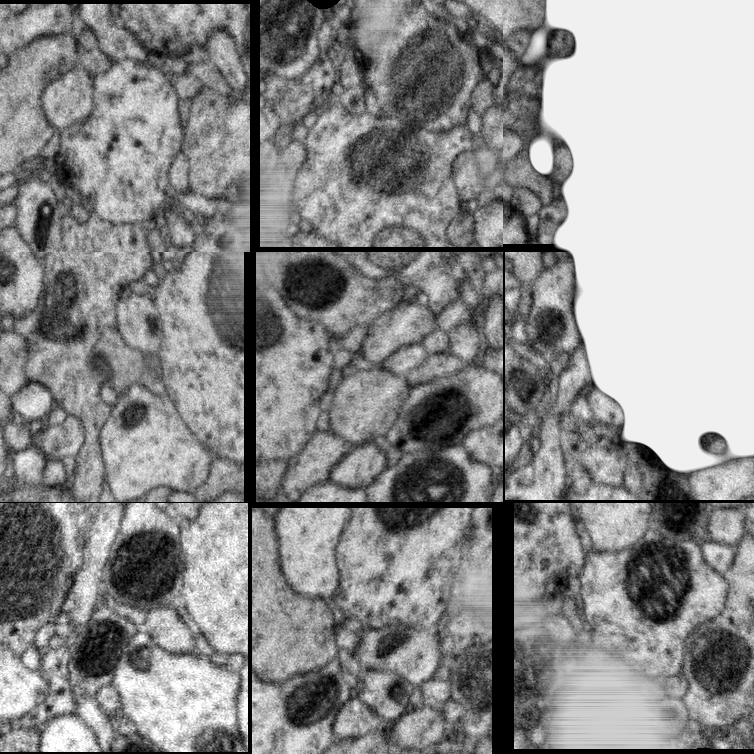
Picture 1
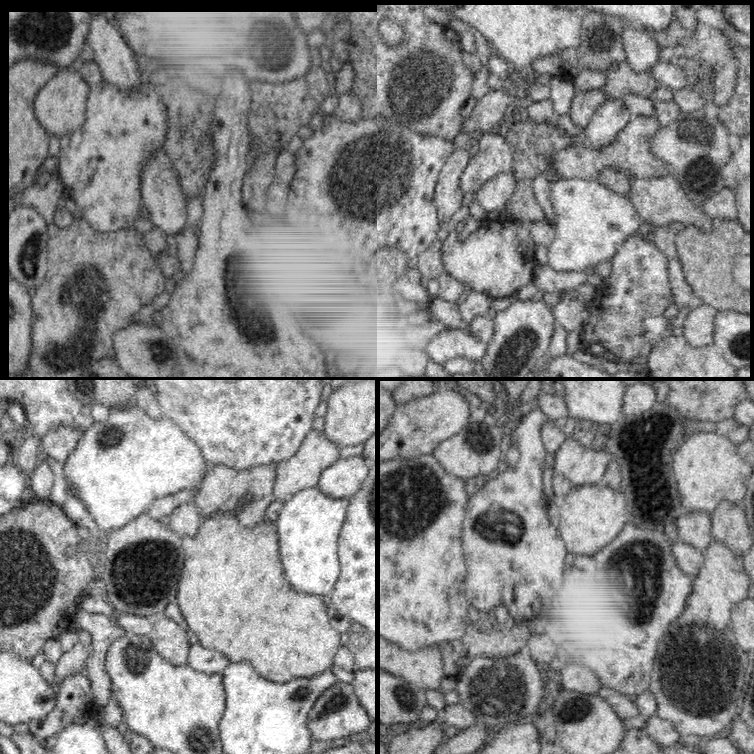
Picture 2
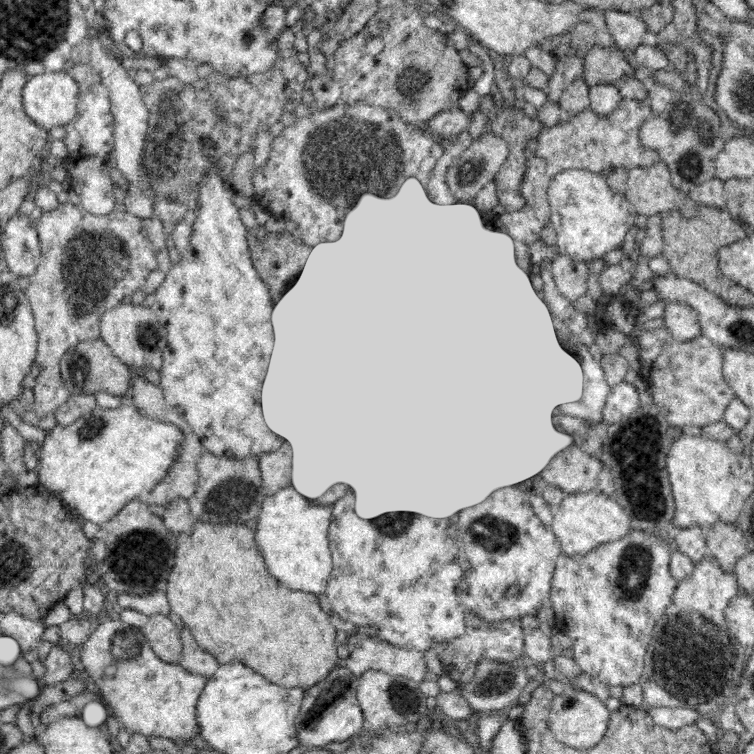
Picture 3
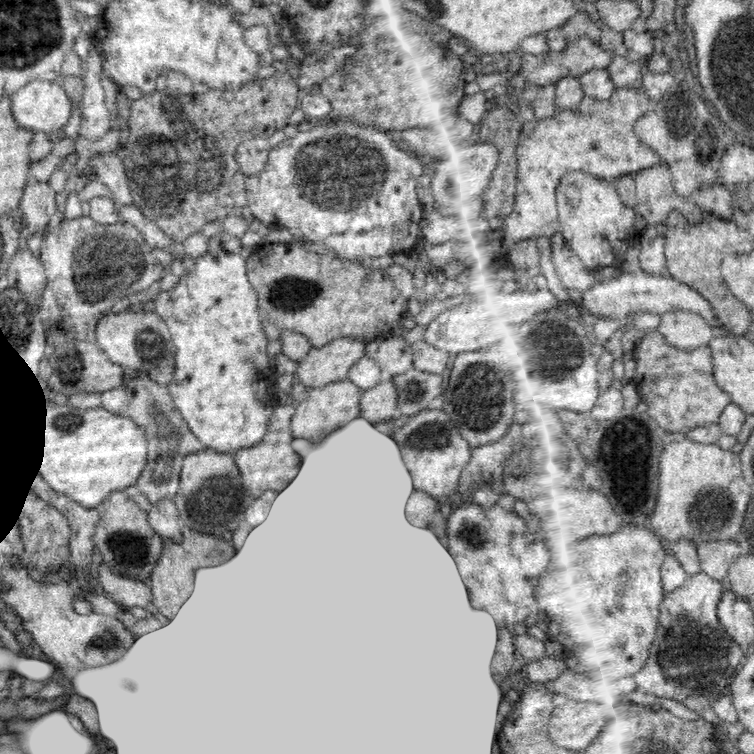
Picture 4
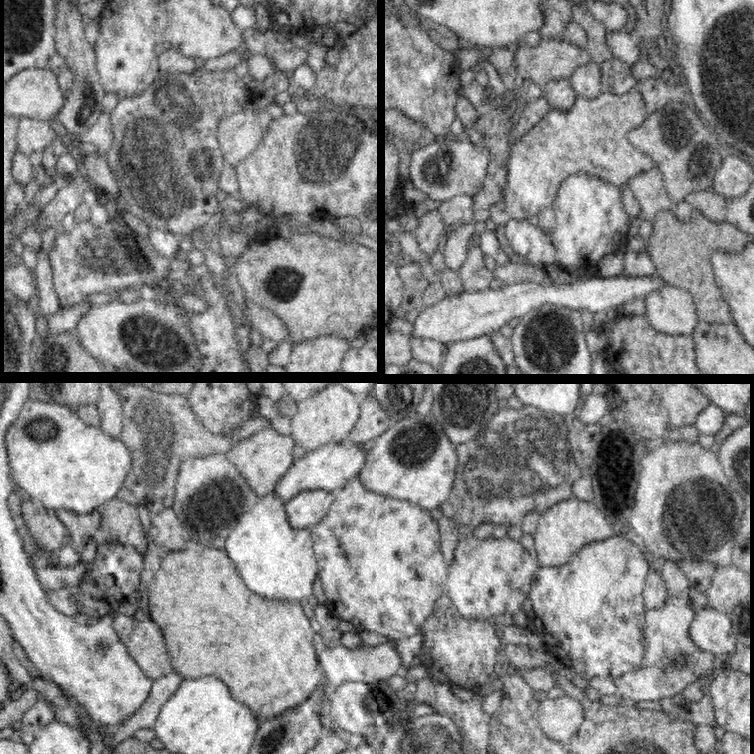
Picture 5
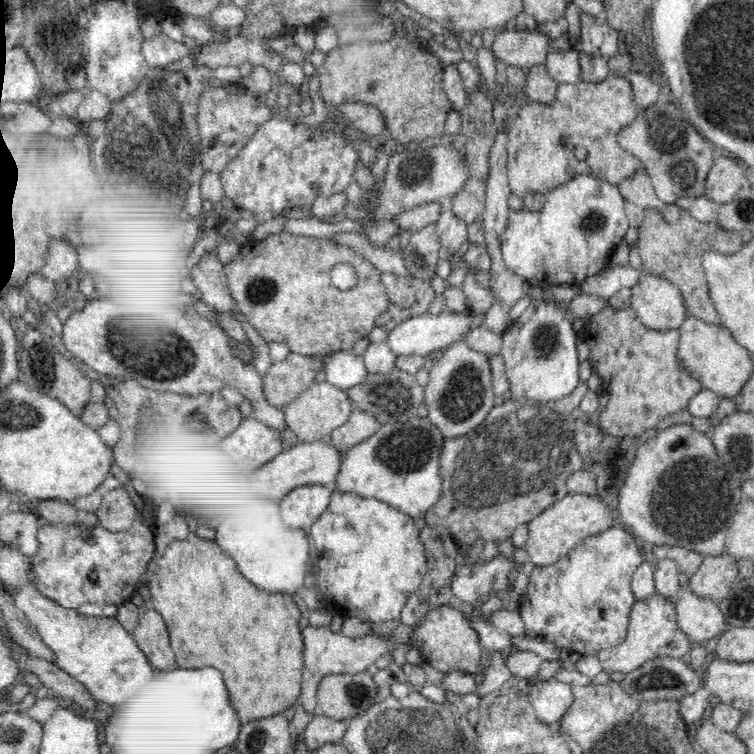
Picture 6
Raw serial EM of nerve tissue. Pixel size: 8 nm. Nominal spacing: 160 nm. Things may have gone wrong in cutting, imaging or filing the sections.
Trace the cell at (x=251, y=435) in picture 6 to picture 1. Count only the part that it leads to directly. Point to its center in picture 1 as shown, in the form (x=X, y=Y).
(x=310, y=468)

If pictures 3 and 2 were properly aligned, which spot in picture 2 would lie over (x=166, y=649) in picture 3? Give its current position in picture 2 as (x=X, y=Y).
(x=163, y=656)

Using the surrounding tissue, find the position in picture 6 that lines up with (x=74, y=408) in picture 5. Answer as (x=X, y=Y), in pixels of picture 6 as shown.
(x=75, y=403)

